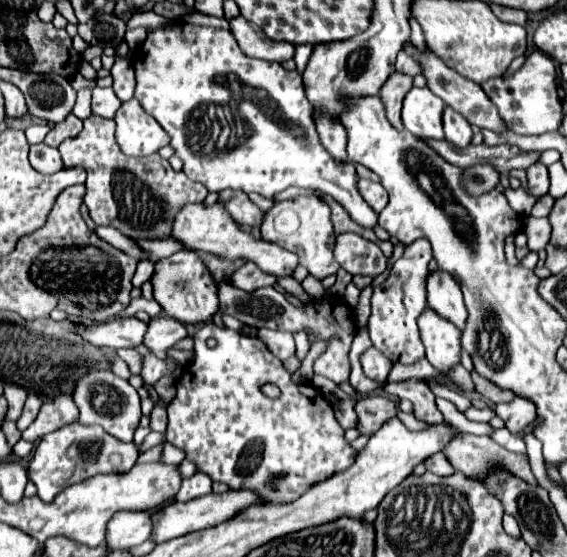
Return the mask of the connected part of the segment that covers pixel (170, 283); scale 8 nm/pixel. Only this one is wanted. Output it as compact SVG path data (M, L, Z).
M180 250L166 260L158 260L154 264L154 274L150 282L154 288L154 298L162 306L162 310L182 324L196 326L212 320L218 312L218 286L196 252Z

